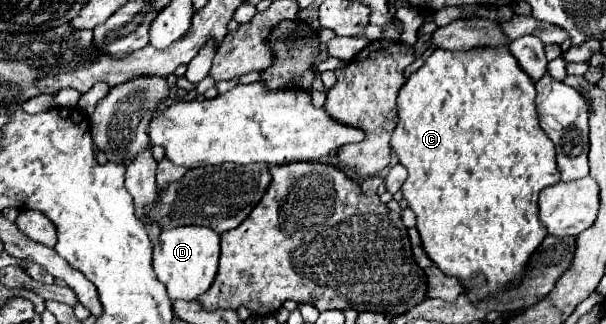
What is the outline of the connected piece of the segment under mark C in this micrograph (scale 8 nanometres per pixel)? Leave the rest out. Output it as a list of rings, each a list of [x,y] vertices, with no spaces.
[[[517,37],[509,49],[503,45],[471,51],[435,49],[423,67],[405,81],[397,97],[399,125],[393,131],[391,149],[409,171],[401,187],[403,197],[417,215],[417,231],[429,259],[445,275],[459,277],[471,291],[471,301],[519,279],[529,255],[547,235],[537,217],[537,197],[541,189],[559,183],[559,171],[555,147],[543,133],[535,111],[533,81],[543,77],[545,69],[545,45],[537,37]]]

